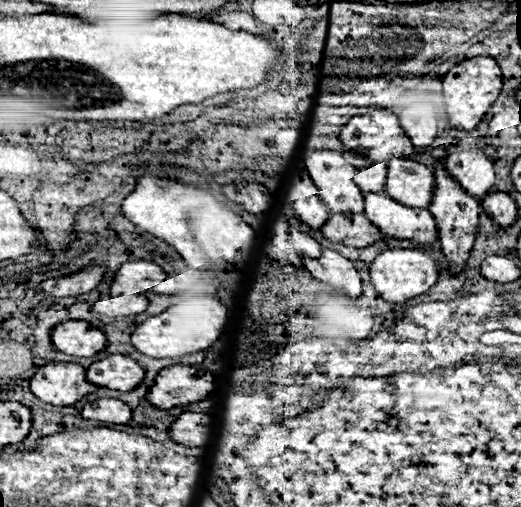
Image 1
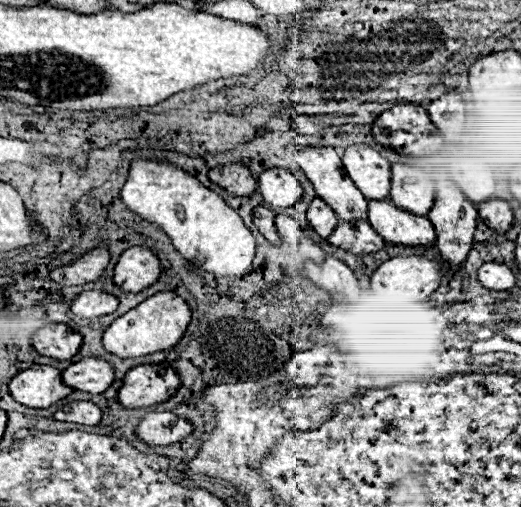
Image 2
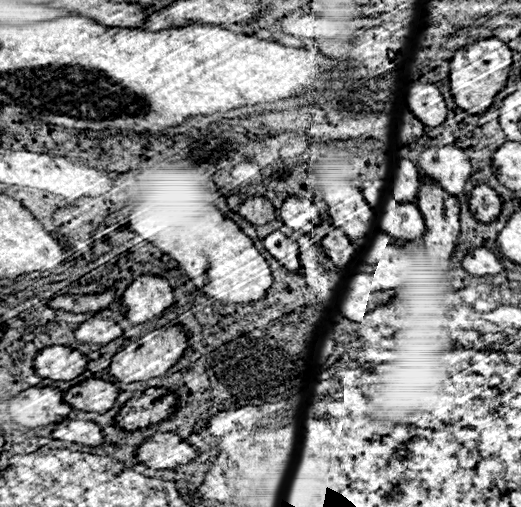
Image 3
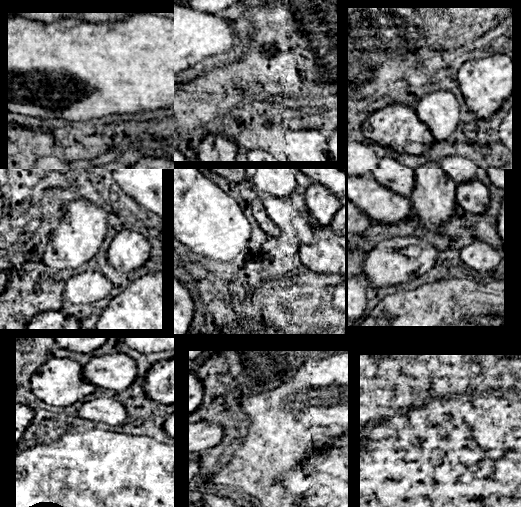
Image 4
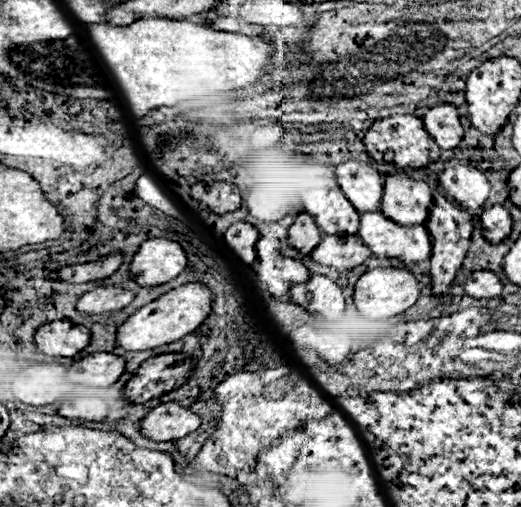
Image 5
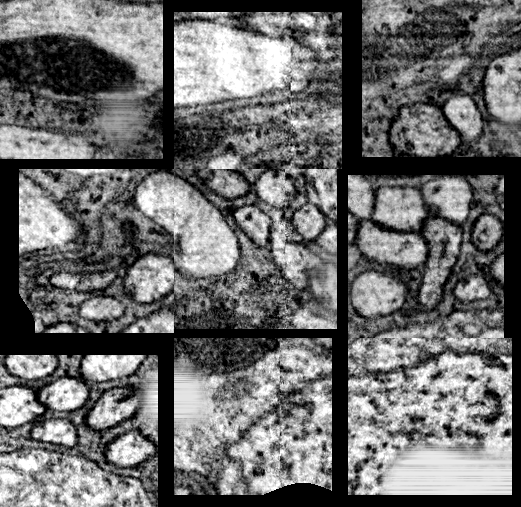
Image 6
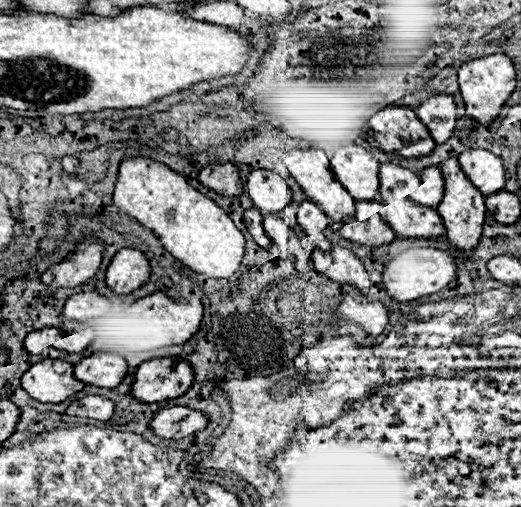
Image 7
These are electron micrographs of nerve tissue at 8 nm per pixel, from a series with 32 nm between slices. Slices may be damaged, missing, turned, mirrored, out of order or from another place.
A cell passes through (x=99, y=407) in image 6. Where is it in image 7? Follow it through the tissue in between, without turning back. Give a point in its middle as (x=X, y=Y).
(x=161, y=379)

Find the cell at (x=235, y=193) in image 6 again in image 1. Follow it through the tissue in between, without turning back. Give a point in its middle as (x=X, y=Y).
(x=254, y=197)

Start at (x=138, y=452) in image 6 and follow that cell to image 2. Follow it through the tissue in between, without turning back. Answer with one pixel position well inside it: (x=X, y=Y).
(x=167, y=428)

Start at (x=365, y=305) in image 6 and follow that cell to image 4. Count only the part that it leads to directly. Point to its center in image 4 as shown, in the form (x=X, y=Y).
(x=396, y=262)

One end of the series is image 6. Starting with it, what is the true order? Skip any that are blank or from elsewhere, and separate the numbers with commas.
6, 3, 5, 1, 2, 7, 4

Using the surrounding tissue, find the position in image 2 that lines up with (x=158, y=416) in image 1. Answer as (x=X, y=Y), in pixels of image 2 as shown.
(x=123, y=417)

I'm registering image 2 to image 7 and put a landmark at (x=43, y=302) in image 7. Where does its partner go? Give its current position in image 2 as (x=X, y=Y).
(x=53, y=297)

